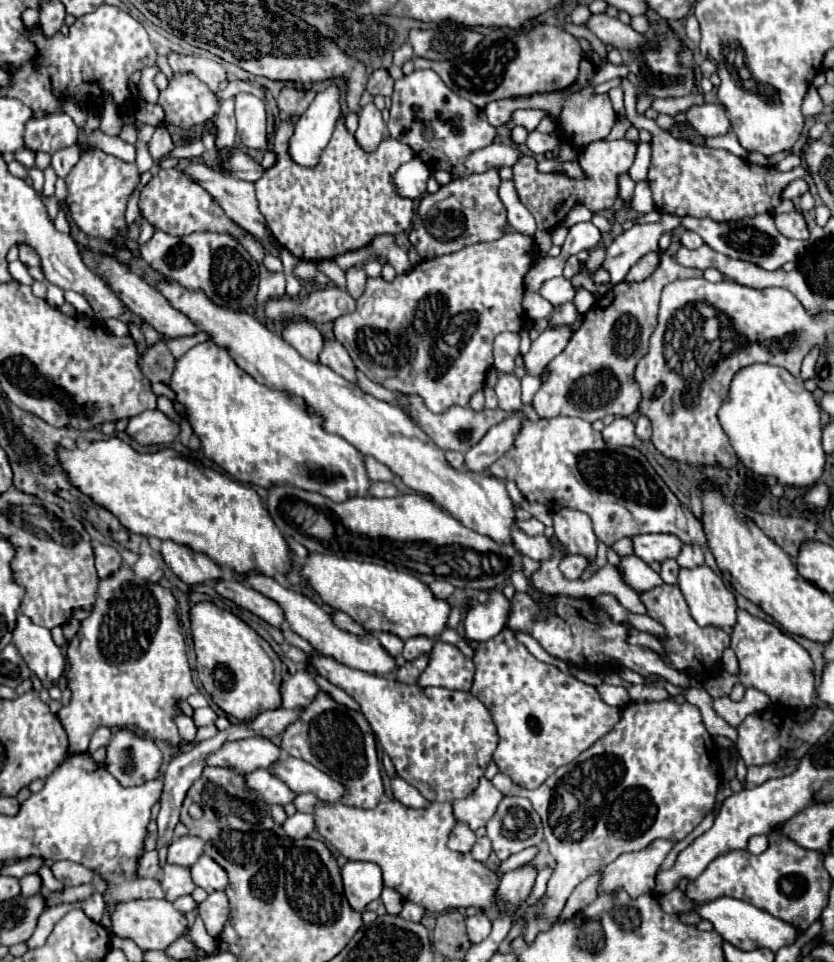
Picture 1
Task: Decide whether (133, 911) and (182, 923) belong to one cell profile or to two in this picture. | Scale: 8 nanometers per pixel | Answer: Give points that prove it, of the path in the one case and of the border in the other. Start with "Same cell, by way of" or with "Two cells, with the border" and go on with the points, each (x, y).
Same cell, by way of (160, 916)

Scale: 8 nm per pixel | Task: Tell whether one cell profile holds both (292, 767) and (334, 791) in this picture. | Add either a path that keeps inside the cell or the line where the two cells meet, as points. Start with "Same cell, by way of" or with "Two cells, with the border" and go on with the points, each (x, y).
Same cell, by way of (312, 781)

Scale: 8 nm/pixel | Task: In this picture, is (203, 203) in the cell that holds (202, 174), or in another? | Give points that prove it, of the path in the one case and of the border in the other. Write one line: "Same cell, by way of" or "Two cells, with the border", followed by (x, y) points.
Two cells, with the border (184, 171), (187, 177), (193, 178), (202, 188), (210, 192), (222, 207), (222, 210), (238, 226), (252, 234), (254, 238), (261, 241), (267, 248)

